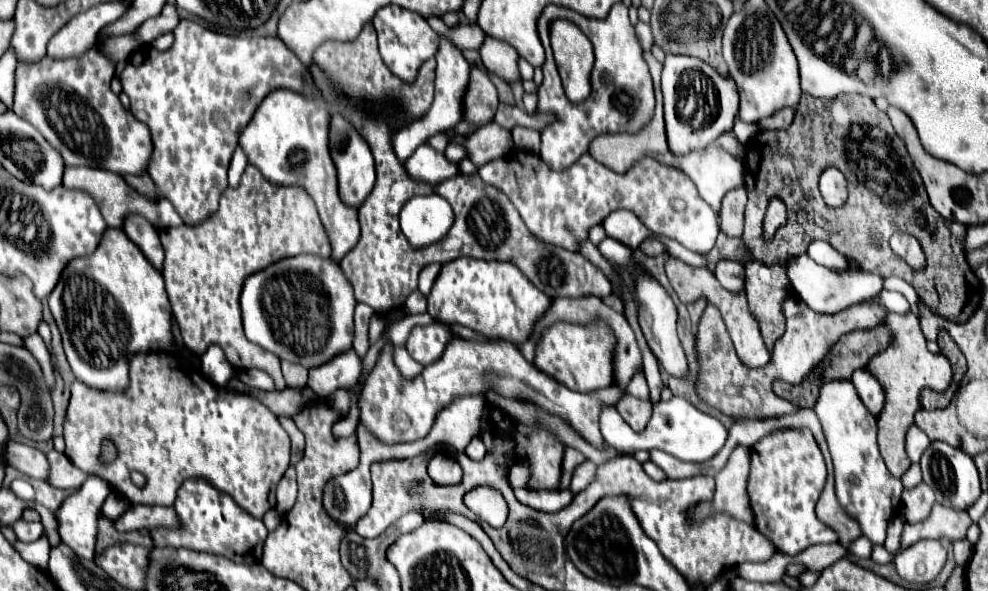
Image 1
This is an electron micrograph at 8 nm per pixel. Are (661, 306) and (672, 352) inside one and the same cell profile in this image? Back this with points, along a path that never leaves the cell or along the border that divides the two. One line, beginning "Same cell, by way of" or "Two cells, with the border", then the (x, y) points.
Same cell, by way of (659, 329)

